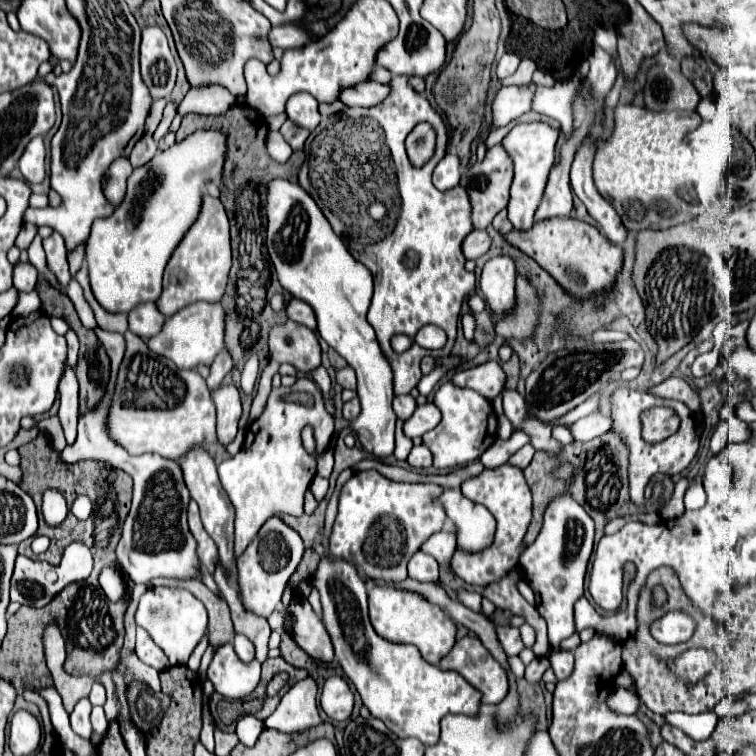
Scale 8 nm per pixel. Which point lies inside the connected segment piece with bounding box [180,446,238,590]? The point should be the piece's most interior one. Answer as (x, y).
(199, 469)

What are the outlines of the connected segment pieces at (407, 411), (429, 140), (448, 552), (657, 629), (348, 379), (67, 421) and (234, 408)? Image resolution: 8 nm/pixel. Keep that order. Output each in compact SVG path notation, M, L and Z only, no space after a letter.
M406 394L406 396L396 396L394 398L394 412L396 412L396 416L400 418L400 420L408 420L412 414L414 414L414 410L416 410L416 398L414 396L410 396L410 394Z
M426 122L416 124L406 138L406 152L410 162L416 168L420 168L422 164L426 164L426 160L430 160L430 156L434 156L434 148L436 148L436 132L432 124Z
M448 530L436 532L424 542L424 548L420 548L420 550L434 556L444 572L452 572L450 556L454 556L454 550L456 550L456 534L448 532Z
M670 610L654 620L654 638L664 644L678 644L690 640L696 628L694 618L684 610Z
M350 366L338 370L338 374L336 374L336 382L342 384L344 388L348 388L348 390L356 390L356 376L354 376L354 370L352 370Z
M66 364L66 368L64 368L62 380L58 384L58 392L60 392L58 416L62 420L66 440L68 440L68 444L72 444L76 438L76 422L78 422L78 380L76 380L74 368L70 368L70 364Z
M220 384L218 388L214 388L212 392L212 400L216 406L216 414L218 414L218 440L220 444L230 444L236 438L238 432L238 420L242 414L242 406L240 406L240 392L234 384Z

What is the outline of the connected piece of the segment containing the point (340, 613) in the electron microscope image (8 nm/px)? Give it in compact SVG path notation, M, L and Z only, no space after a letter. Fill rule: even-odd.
M322 545L316 547L315 552L320 556L320 562L312 576L312 586L320 592L324 626L332 638L336 660L374 718L380 718L398 738L414 736L422 744L432 746L440 738L440 720L446 714L478 714L480 692L458 676L458 672L440 670L422 660L416 646L394 644L374 632L368 620L366 582L352 564L346 564L346 560L332 560L330 552ZM356 606L360 612L348 616L348 610ZM356 644L364 644L366 650L356 652Z

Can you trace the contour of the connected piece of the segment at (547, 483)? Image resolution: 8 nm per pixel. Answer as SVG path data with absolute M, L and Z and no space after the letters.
M536 452L532 462L528 464L528 468L524 468L526 482L534 496L534 518L530 522L530 528L528 528L528 534L524 540L528 544L532 544L540 532L542 514L544 514L548 502L554 496L558 496L560 492L564 492L564 482L554 478L554 470L556 470L554 464L556 462L550 462L550 456L546 456L544 452Z

